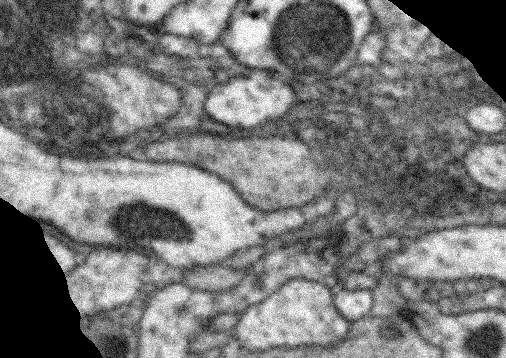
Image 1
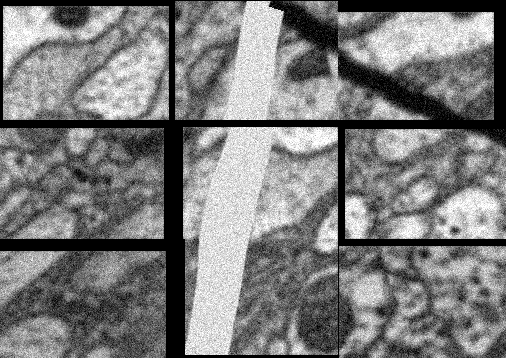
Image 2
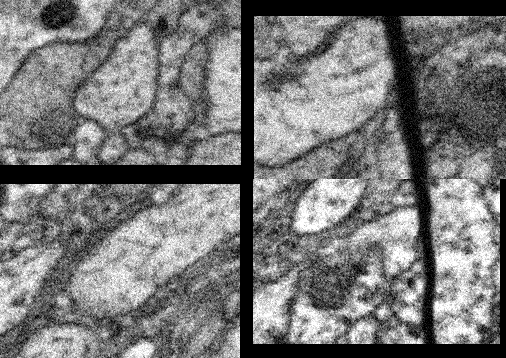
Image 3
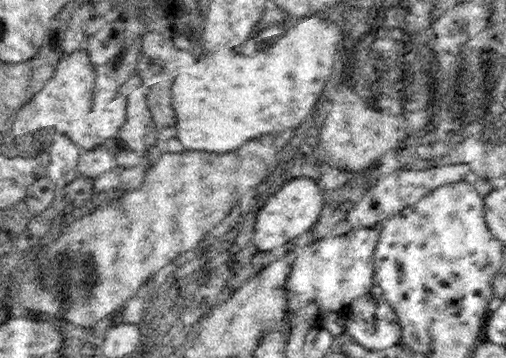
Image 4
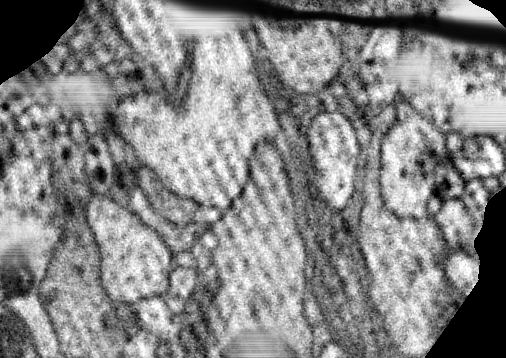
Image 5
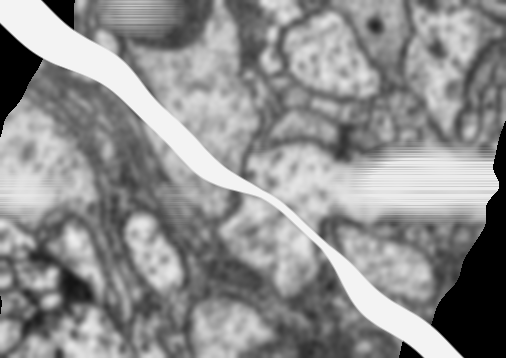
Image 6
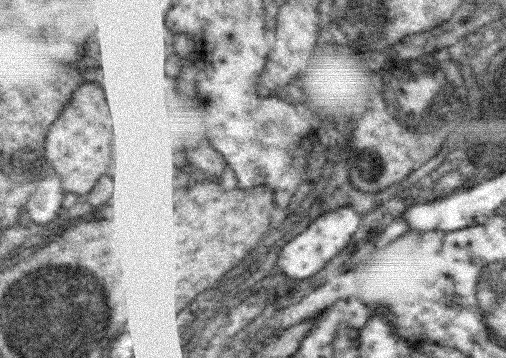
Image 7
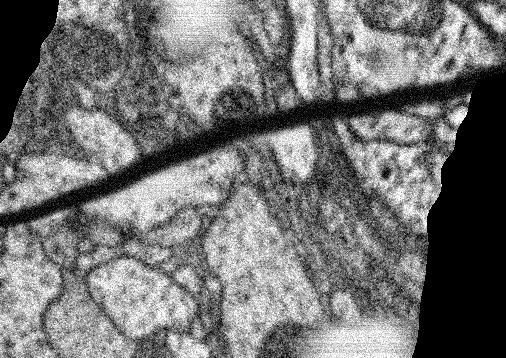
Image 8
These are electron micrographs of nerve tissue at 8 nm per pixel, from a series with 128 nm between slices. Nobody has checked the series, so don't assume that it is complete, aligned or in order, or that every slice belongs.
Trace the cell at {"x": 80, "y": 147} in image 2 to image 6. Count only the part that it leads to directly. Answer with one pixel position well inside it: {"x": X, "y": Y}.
{"x": 276, "y": 6}

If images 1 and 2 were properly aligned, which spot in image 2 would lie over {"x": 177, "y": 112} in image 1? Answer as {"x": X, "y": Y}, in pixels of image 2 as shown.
{"x": 375, "y": 142}

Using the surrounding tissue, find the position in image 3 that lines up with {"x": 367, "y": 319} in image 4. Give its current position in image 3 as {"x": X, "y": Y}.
{"x": 407, "y": 304}

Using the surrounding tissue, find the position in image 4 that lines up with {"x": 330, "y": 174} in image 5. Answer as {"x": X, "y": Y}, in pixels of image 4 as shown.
{"x": 271, "y": 221}

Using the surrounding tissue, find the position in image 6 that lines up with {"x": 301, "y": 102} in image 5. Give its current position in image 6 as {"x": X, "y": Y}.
{"x": 207, "y": 291}

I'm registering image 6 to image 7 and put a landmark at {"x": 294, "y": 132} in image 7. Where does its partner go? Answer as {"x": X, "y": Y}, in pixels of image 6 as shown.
{"x": 279, "y": 226}

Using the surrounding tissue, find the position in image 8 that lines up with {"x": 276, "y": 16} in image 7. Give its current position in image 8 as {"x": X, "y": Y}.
{"x": 71, "y": 148}

